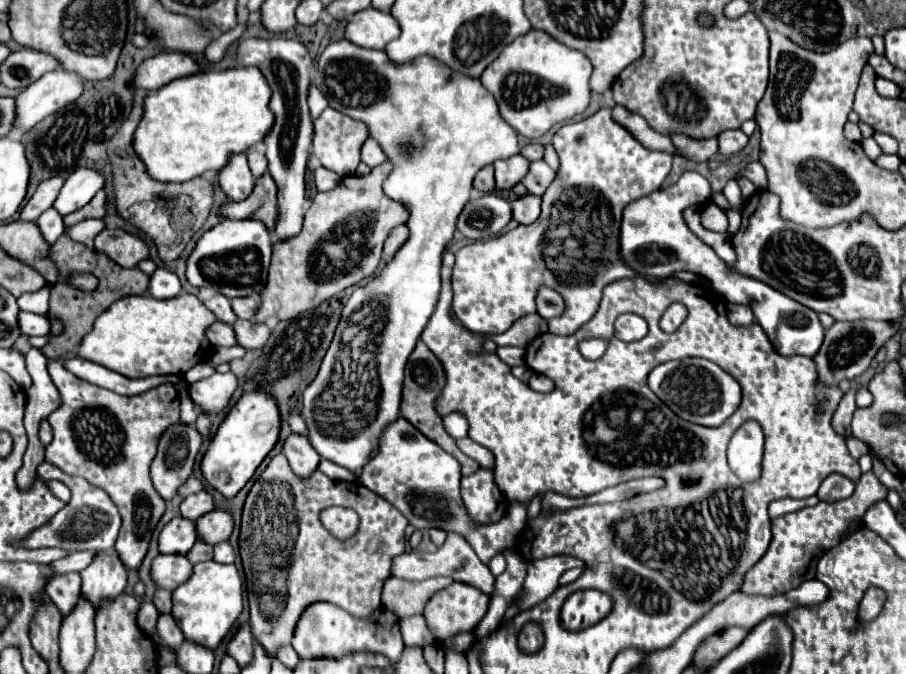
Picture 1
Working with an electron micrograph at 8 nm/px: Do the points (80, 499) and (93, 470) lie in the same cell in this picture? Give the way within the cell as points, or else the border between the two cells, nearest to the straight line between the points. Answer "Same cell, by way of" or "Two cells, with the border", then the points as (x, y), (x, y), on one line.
Two cells, with the border (45, 462), (55, 465), (55, 467), (64, 471), (67, 475), (84, 477), (91, 485), (103, 489), (116, 503), (122, 517), (122, 525), (114, 550)

